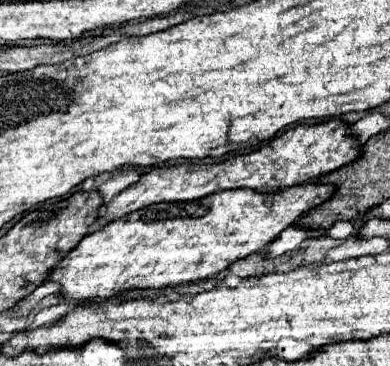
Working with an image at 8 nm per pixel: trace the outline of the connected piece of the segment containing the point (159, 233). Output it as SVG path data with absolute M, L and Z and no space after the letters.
M309 182L265 194L239 188L219 190L195 202L153 204L85 236L49 274L49 280L59 282L63 296L77 302L113 298L127 290L175 288L207 280L273 242L303 212L323 204L333 194L333 184Z

